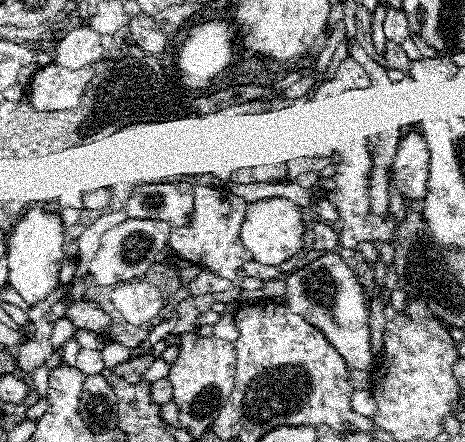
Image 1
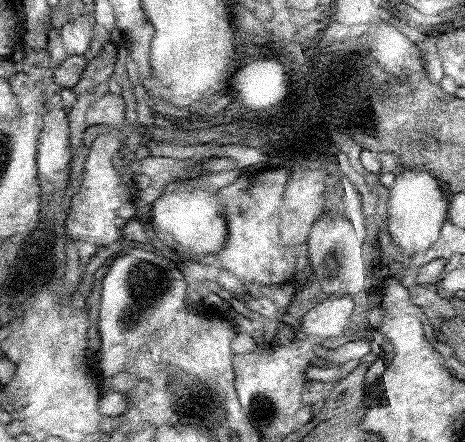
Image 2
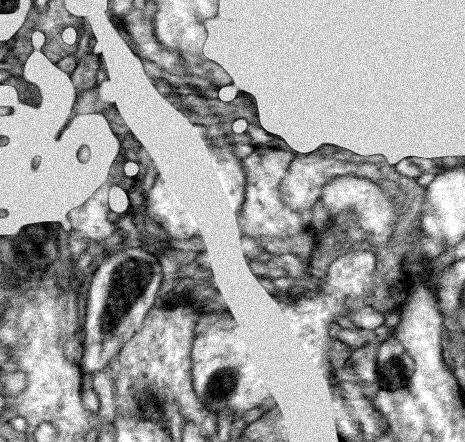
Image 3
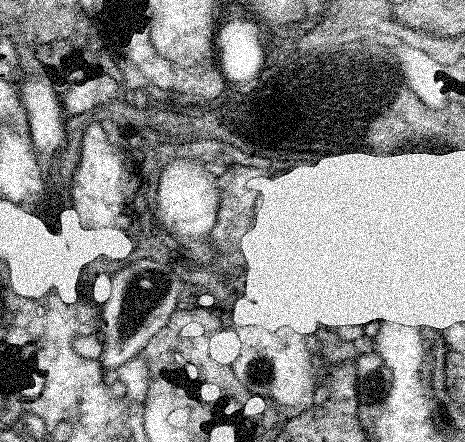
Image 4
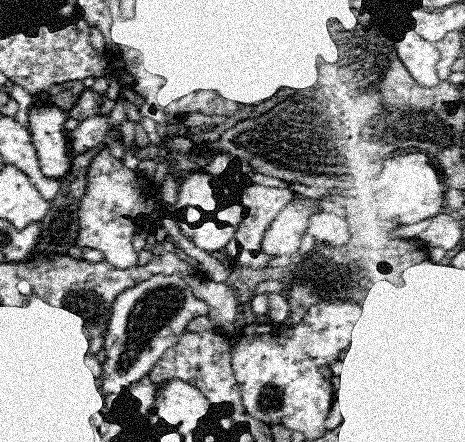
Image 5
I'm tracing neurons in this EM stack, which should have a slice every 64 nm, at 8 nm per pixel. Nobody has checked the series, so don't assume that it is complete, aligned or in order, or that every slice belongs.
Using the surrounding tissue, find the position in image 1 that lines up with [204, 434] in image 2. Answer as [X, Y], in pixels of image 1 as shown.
[269, 426]

